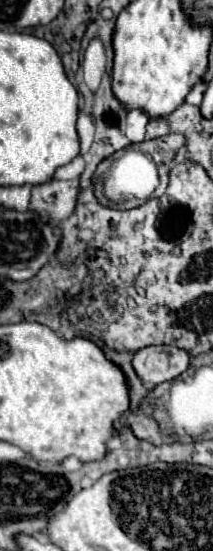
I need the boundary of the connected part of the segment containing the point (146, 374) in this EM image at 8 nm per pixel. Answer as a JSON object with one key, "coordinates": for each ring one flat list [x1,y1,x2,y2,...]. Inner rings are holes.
{"coordinates":[[172,345,144,347,136,351,132,359,136,375,148,385,172,381,180,377,188,369,188,365,190,365,190,355,182,353,182,349,174,349]]}

